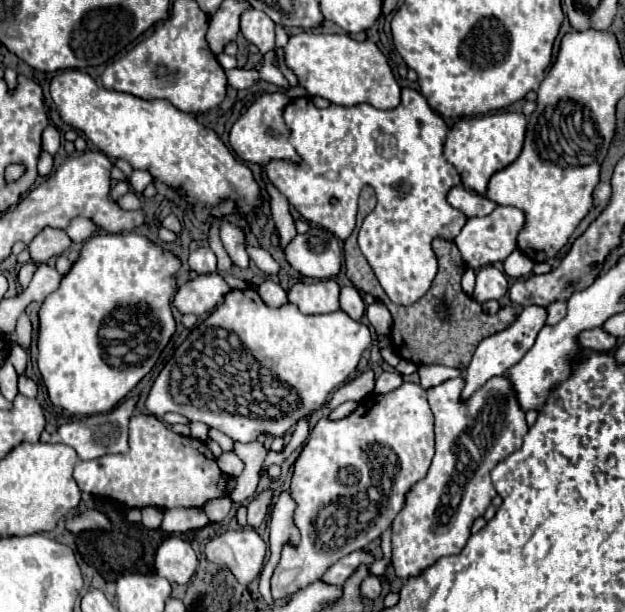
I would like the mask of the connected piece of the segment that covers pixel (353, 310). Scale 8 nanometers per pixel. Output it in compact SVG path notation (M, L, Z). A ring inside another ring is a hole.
M347 285L347 287L341 289L341 309L343 309L349 317L353 317L353 319L357 319L357 321L363 317L363 313L365 313L365 303L363 303L363 299L361 299L361 295L359 295L359 291L357 291L355 287Z

